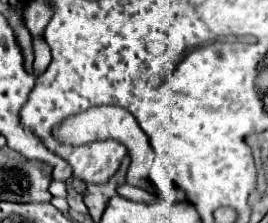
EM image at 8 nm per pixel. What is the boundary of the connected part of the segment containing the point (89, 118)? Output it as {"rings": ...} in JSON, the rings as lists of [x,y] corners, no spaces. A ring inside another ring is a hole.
{"rings":[[[112,105],[90,107],[90,109],[82,111],[82,113],[76,113],[76,115],[70,115],[66,119],[62,119],[52,129],[52,135],[60,143],[66,143],[66,145],[84,145],[84,143],[92,143],[94,141],[94,131],[100,131],[102,133],[102,139],[116,139],[116,141],[120,141],[120,143],[124,143],[128,147],[128,153],[132,157],[132,163],[130,163],[126,181],[130,185],[136,185],[136,187],[142,187],[142,189],[148,189],[148,191],[154,189],[154,185],[148,179],[148,171],[150,171],[152,163],[154,163],[154,151],[152,151],[152,147],[148,143],[148,137],[144,135],[144,131],[136,123],[136,119],[126,109],[112,107]]]}

